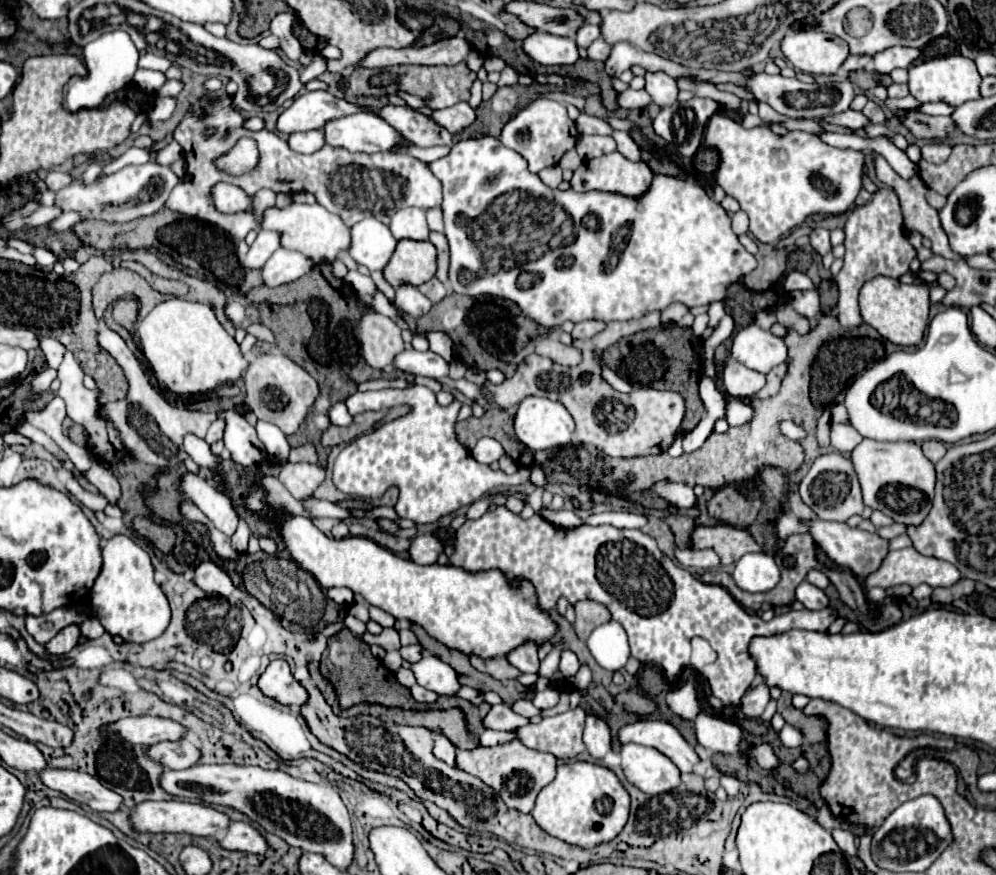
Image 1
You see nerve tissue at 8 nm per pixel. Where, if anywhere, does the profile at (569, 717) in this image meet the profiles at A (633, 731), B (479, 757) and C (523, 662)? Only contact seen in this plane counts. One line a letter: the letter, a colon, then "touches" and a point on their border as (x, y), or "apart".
A: apart
B: touches (538, 750)
C: apart

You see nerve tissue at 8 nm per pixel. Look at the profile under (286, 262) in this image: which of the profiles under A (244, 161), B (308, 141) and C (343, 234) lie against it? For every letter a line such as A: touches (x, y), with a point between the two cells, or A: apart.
A: apart
B: apart
C: touches (299, 252)

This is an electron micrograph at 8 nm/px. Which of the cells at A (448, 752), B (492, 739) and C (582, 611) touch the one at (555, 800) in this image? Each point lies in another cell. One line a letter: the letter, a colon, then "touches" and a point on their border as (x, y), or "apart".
A: apart
B: apart
C: apart

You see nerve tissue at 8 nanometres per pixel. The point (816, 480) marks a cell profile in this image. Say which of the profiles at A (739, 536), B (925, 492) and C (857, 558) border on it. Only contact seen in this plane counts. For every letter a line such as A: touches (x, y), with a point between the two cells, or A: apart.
A: apart
B: touches (858, 481)
C: touches (831, 520)

